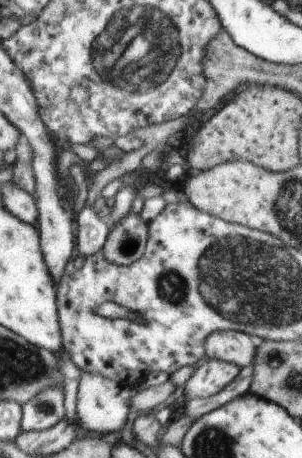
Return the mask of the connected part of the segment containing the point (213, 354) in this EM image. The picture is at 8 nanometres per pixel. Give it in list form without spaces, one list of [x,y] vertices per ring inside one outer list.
[[[217,331],[206,340],[206,356],[208,359],[229,361],[244,368],[253,364],[256,347],[251,336],[243,331]]]

